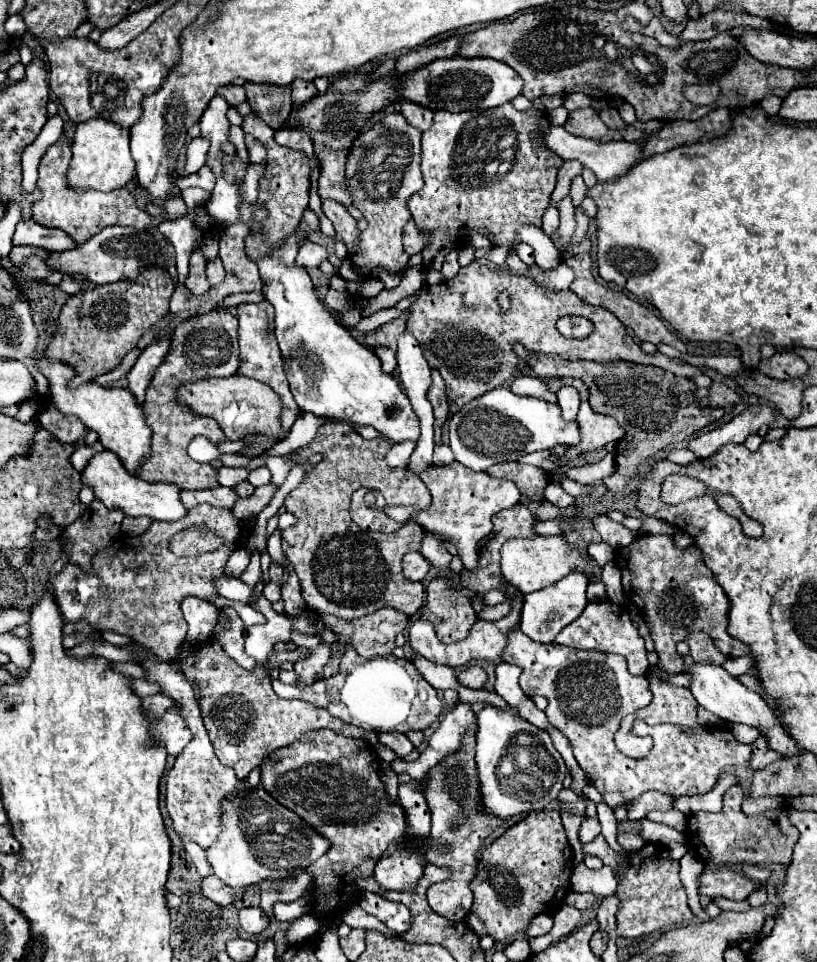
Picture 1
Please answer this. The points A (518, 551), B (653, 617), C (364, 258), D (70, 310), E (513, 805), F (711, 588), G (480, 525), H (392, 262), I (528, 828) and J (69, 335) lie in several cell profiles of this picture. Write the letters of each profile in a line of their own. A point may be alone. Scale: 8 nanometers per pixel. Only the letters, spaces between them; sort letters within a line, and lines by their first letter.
A
B F
C H
D J
E
G
I

